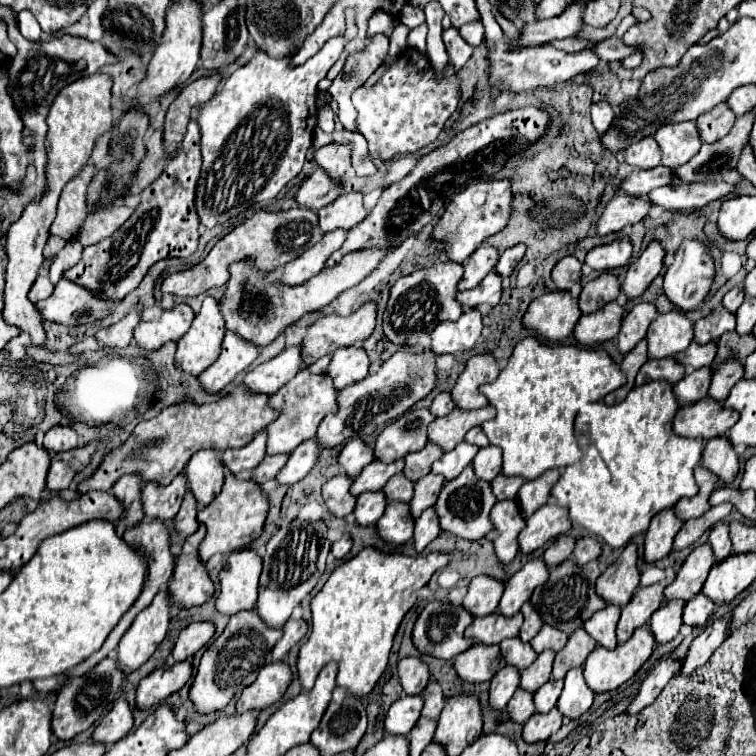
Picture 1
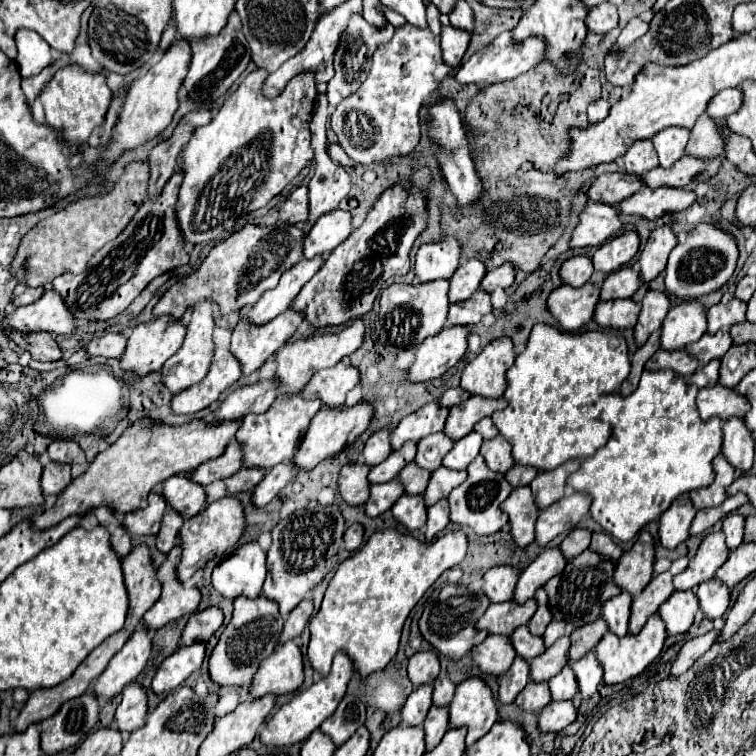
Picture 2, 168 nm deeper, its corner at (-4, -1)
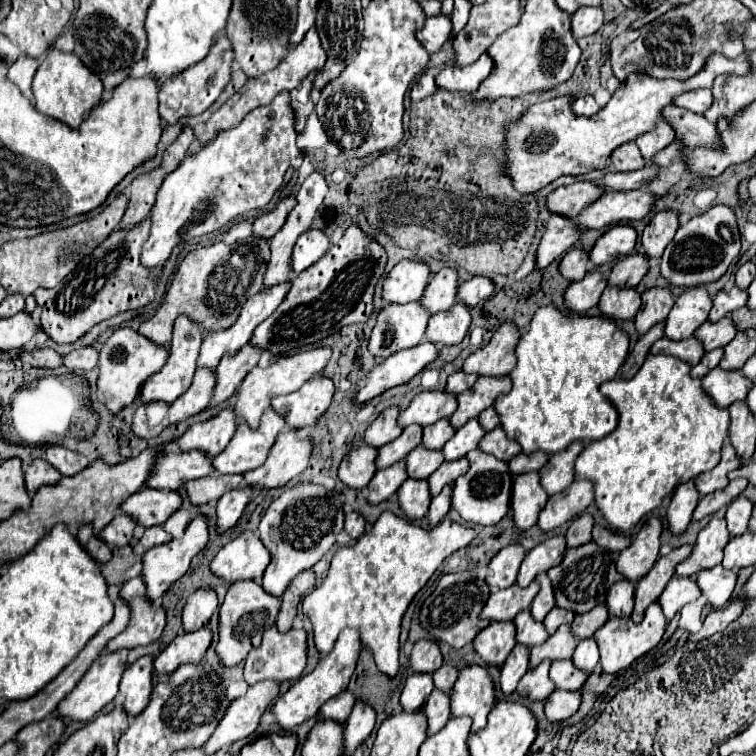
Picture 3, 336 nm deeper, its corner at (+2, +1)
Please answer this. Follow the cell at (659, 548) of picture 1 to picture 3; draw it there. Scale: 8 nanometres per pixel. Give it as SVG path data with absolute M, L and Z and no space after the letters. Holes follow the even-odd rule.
M693 479L683 483L681 487L677 487L677 491L671 499L671 505L667 509L667 521L669 521L671 533L679 535L681 531L685 531L685 527L689 525L689 521L693 517L697 503L699 503L699 497L701 495L699 495Z

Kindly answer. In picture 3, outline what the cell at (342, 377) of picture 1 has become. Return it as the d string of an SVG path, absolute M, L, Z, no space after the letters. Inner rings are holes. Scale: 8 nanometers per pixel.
M315 375L301 389L289 395L275 397L271 401L271 409L283 415L289 427L301 431L311 427L317 421L317 417L327 411L333 391L335 387L331 379L323 375Z

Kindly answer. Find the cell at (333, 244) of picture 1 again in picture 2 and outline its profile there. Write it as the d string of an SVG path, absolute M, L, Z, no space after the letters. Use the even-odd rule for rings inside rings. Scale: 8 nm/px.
M317 255L313 259L301 259L297 265L293 265L289 271L283 273L279 285L275 289L269 289L263 293L263 297L253 305L253 309L247 313L247 321L251 323L267 323L285 309L289 309L299 295L301 287L319 271L319 267L325 263L325 255Z

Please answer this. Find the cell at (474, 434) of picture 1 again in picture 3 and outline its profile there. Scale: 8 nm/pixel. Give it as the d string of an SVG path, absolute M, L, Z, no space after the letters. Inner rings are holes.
M489 407L485 409L481 415L479 415L479 423L485 427L485 431L491 431L499 425L499 415L495 411L495 407Z

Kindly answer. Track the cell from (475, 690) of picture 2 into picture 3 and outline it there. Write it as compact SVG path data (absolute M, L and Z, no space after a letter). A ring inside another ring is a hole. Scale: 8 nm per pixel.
M469 665L459 673L451 691L451 711L455 717L467 715L473 719L471 731L487 725L487 715L495 703L495 685L489 671L481 665Z

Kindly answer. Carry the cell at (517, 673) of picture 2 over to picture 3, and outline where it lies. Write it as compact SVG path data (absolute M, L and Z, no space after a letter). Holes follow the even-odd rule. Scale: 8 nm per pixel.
M517 643L501 667L501 691L505 695L511 695L517 689L519 679L527 673L527 669L529 669L529 649Z

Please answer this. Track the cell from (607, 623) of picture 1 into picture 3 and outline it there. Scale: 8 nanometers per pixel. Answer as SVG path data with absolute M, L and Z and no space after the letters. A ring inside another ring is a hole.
M629 579L617 581L607 595L607 607L611 615L631 615L633 611L633 595L635 595L635 585Z

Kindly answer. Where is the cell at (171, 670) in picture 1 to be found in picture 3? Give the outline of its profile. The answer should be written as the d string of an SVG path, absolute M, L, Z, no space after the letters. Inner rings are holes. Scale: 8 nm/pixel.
M203 625L201 629L193 631L193 633L183 633L177 635L163 651L161 655L155 659L155 673L173 673L177 665L181 663L199 663L201 657L205 655L205 651L209 649L213 641L213 633L209 629L209 625Z

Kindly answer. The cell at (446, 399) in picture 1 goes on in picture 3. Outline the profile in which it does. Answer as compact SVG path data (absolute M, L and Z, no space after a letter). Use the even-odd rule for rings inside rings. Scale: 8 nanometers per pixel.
M457 371L457 373L453 373L453 375L449 377L445 391L459 395L459 393L467 391L467 389L475 383L475 379L477 379L477 375L469 375L469 373L465 373L465 371Z

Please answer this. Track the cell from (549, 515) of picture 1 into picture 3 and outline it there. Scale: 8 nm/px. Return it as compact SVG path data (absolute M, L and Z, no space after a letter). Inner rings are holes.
M575 479L565 491L549 497L549 503L541 511L537 525L543 531L551 531L551 529L567 523L575 515L583 513L595 497L593 485L595 483L589 479Z

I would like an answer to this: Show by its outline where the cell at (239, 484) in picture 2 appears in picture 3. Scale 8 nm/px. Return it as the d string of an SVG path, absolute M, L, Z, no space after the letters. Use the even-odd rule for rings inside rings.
M211 473L209 477L193 479L185 483L187 497L193 507L205 505L209 501L217 501L225 491L237 489L241 485L241 475L217 475Z

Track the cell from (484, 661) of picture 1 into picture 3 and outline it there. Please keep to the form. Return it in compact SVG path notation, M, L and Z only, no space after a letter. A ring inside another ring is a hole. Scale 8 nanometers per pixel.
M505 621L505 623L491 623L485 627L475 639L473 647L481 655L481 659L489 665L501 667L515 647L515 623Z

